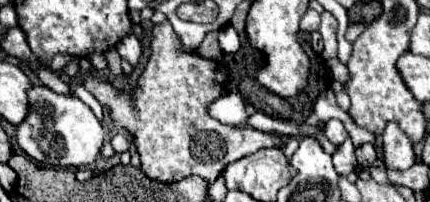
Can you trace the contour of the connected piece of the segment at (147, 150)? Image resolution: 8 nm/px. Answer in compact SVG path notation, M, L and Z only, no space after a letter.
M164 22L154 26L152 56L138 78L138 88L134 94L128 96L114 90L98 76L86 76L82 82L84 88L110 110L112 120L134 136L142 158L142 170L148 178L176 182L196 174L212 184L230 162L240 160L260 148L280 148L284 144L282 136L278 134L260 132L246 126L226 126L218 120L212 120L208 116L208 106L224 92L226 72L212 60L178 50L178 36L174 34L170 22Z

